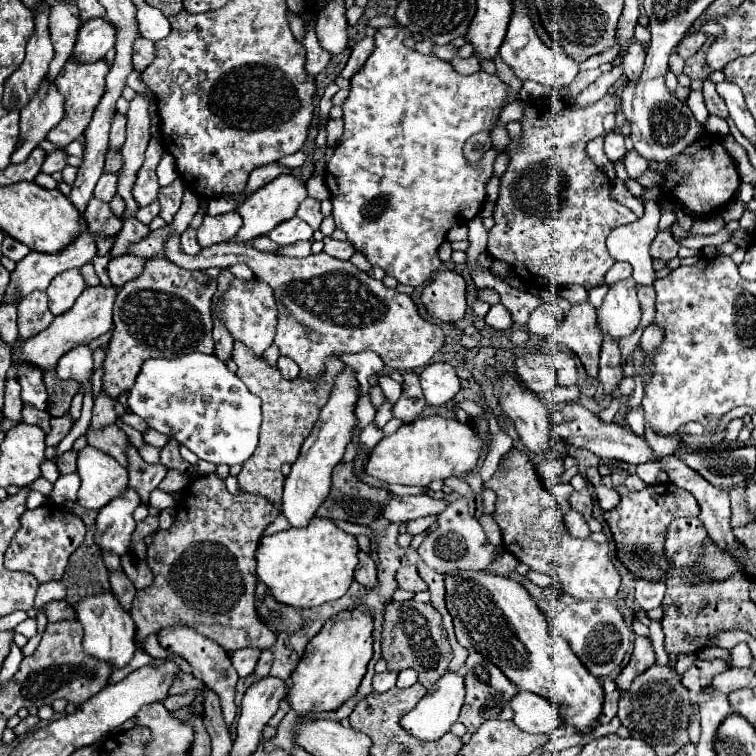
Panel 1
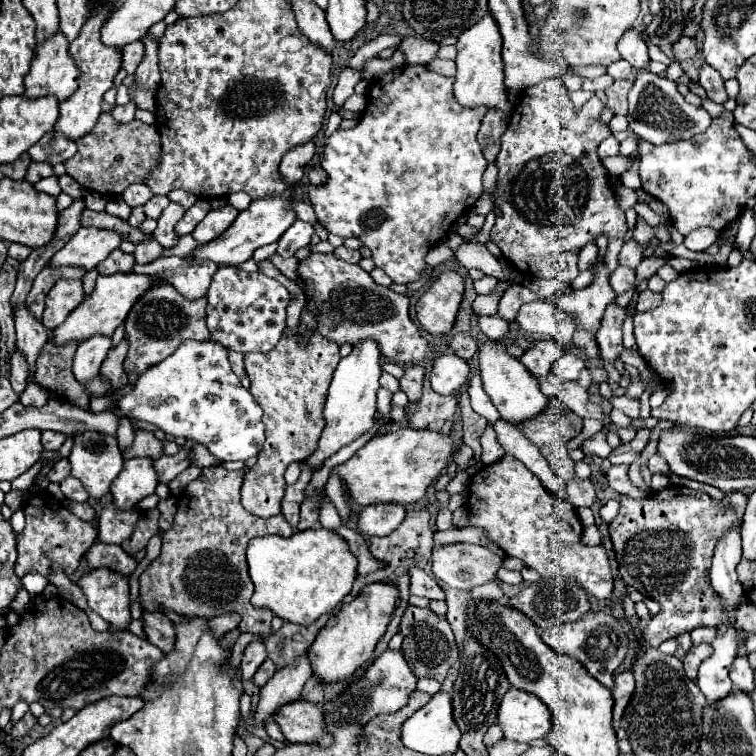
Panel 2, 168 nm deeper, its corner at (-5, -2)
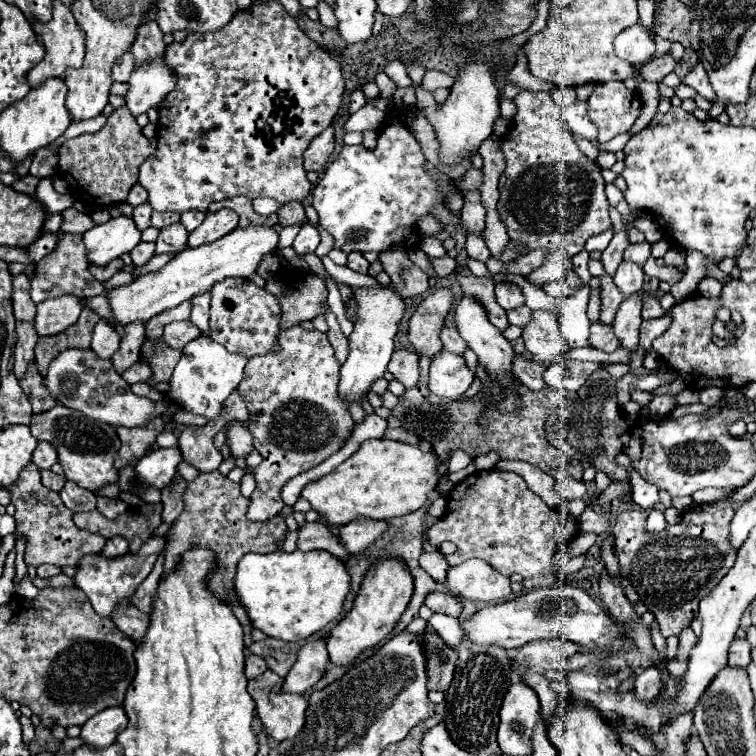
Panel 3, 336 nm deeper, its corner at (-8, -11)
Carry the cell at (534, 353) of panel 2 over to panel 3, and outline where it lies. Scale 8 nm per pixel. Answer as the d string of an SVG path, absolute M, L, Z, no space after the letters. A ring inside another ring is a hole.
M534 311L532 323L524 329L522 337L534 361L544 367L550 367L556 357L564 355L570 349L558 321L548 311Z

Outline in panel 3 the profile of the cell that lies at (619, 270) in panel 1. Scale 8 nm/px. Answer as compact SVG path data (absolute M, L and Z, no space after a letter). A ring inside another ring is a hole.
M638 243L638 245L628 245L624 251L624 261L632 261L638 267L644 267L646 259L650 257L650 243Z

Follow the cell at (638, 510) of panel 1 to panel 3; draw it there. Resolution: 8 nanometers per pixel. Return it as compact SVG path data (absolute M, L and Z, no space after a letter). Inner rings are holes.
M700 503L682 513L682 521L666 525L660 533L646 529L648 513L644 509L622 511L614 521L614 551L620 573L640 595L640 601L656 615L664 637L680 635L682 629L698 617L698 603L732 569L736 551L728 551L728 523L732 507Z

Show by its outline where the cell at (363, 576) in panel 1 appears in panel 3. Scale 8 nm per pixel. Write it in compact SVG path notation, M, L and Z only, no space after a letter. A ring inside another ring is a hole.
M316 521L316 523L306 523L298 535L298 549L300 551L312 551L312 549L324 549L330 551L332 555L340 557L342 561L350 559L348 549L344 547L344 543L338 539L338 535L334 535L330 531L330 527L324 521Z

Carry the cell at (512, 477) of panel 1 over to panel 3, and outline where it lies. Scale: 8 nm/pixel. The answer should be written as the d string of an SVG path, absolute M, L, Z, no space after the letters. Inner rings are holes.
M476 471L458 483L448 497L444 519L428 529L428 541L438 547L442 541L458 545L454 555L448 555L448 565L458 565L470 557L488 561L504 575L520 573L524 579L546 577L558 573L554 557L562 543L580 535L578 519L568 511L548 507L542 497L532 493L526 481L508 471Z

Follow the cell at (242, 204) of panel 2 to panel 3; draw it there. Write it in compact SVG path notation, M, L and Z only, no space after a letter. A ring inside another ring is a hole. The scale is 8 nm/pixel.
M258 197L258 199L252 201L252 207L254 207L254 211L258 215L264 215L266 217L266 215L276 213L280 209L280 203L276 203L274 199L268 199L268 197Z

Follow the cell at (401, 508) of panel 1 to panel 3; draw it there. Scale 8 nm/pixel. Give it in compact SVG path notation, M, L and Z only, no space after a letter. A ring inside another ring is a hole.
M368 439L332 473L308 483L302 497L312 503L312 509L320 511L328 525L344 525L340 529L342 543L350 553L362 553L390 529L388 519L420 509L426 503L428 493L436 489L436 481L438 455L434 451L422 453L418 445L392 439Z

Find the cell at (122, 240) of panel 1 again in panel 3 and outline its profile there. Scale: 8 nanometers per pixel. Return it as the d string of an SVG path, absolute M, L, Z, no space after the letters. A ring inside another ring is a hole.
M142 203L140 207L134 209L132 219L134 219L134 223L136 223L136 227L138 227L140 231L144 231L146 227L150 227L150 213L152 213L150 203Z

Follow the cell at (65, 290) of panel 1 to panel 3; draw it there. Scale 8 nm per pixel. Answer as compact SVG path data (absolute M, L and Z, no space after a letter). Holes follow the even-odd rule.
M62 295L56 299L46 299L38 305L36 313L36 331L40 337L58 335L60 331L68 329L80 317L82 303L76 295Z

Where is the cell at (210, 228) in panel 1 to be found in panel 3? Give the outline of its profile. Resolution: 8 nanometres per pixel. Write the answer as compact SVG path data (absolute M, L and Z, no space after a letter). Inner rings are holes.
M220 209L216 213L206 213L204 223L190 233L188 245L200 247L200 245L212 243L212 241L228 235L236 227L238 227L238 215L232 209Z

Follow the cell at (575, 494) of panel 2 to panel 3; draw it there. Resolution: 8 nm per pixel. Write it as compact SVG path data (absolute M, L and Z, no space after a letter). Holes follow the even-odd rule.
M552 471L552 477L556 481L558 495L562 495L566 501L576 501L576 499L584 497L584 493L586 493L584 481L572 479L566 471Z

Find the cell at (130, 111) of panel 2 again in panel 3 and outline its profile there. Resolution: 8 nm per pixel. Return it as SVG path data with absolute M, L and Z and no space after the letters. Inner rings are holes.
M160 59L152 63L144 63L144 67L136 67L132 79L128 81L130 89L126 93L126 105L134 117L146 113L150 107L156 107L166 91L174 87L174 73Z

